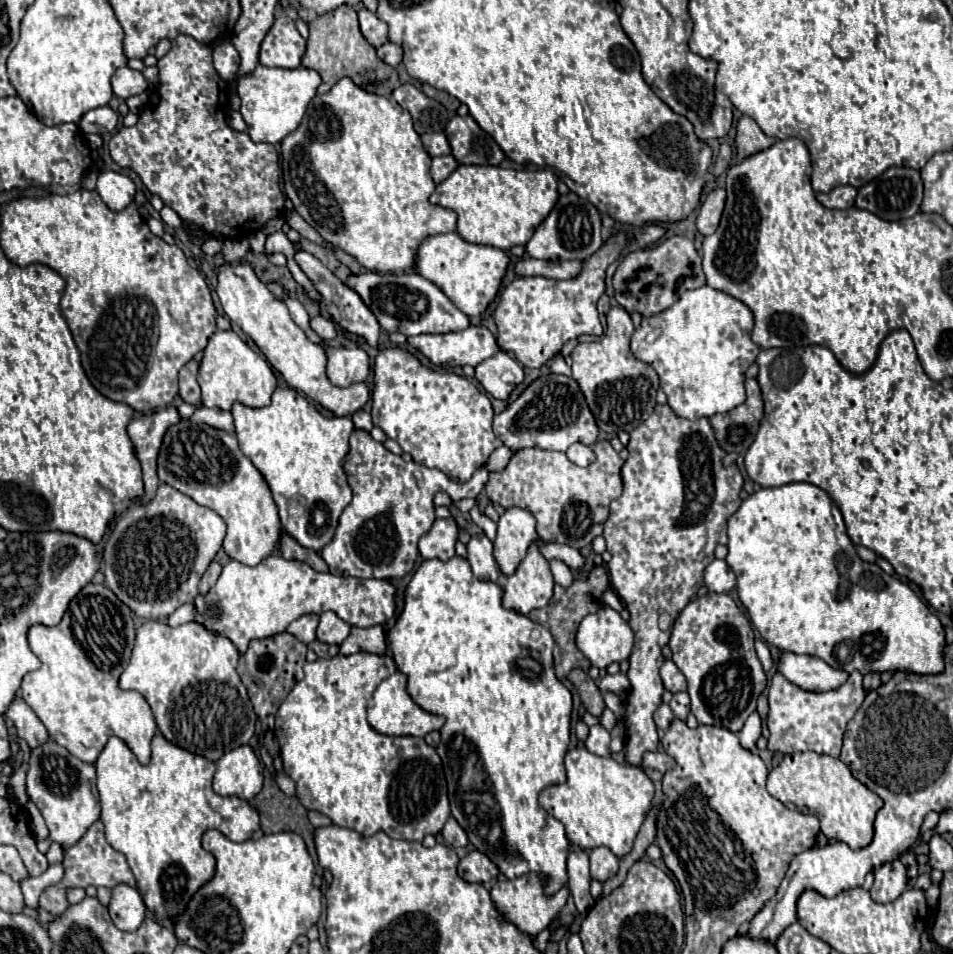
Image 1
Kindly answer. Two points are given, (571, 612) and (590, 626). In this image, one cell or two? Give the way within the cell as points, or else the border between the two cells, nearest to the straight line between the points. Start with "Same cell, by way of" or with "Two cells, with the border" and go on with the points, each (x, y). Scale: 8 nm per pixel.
Two cells, with the border (591, 665), (591, 662), (577, 649), (576, 632), (580, 622), (588, 614), (597, 612), (603, 604)

